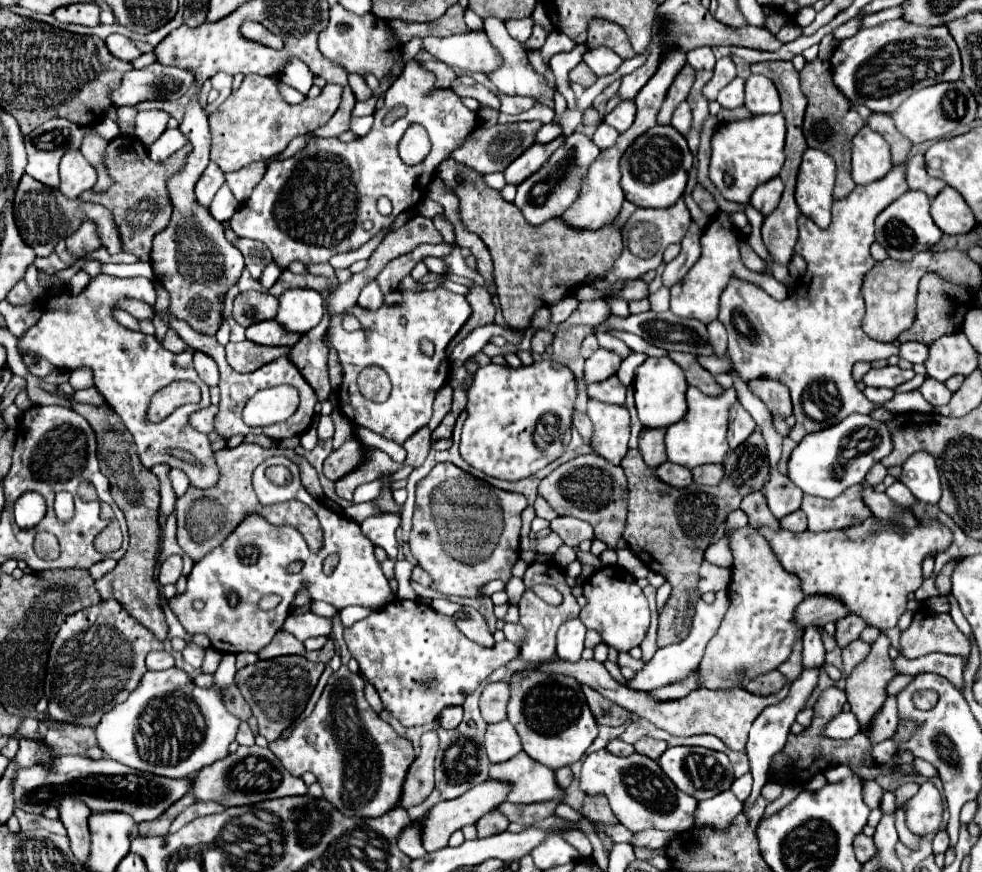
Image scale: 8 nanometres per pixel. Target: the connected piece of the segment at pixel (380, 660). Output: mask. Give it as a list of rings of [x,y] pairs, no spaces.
[[[400,599],[344,629],[344,639],[360,665],[360,673],[376,687],[384,709],[404,727],[432,723],[444,707],[462,705],[490,671],[520,653],[510,641],[496,643],[492,649],[476,645],[456,629],[452,617],[436,613],[422,601]]]

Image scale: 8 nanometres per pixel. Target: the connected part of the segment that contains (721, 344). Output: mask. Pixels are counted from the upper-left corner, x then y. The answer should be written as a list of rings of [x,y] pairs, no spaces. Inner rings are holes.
[[[710,323],[708,325],[708,333],[710,333],[710,341],[714,347],[716,355],[724,355],[726,353],[726,329],[722,323]]]

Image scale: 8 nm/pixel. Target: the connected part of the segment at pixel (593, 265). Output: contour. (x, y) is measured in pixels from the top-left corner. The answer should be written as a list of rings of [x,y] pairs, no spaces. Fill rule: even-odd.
[[[446,159],[438,167],[440,179],[450,191],[454,191],[462,205],[462,221],[468,231],[476,233],[490,249],[494,261],[494,281],[502,307],[504,321],[510,329],[526,329],[538,307],[550,305],[574,293],[580,285],[592,283],[604,277],[624,247],[622,233],[614,225],[602,231],[576,231],[562,223],[562,219],[550,219],[538,227],[532,227],[522,219],[522,213],[514,203],[502,199],[496,189],[486,187],[480,175],[468,165],[454,159]]]

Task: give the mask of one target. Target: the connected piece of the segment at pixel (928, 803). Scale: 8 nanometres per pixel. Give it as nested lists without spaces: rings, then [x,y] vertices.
[[[926,781],[920,791],[904,805],[906,809],[906,827],[914,835],[926,835],[942,825],[942,795],[932,781]]]

